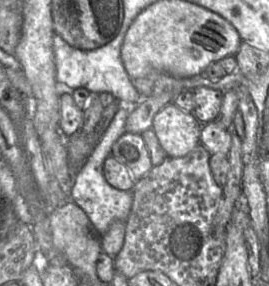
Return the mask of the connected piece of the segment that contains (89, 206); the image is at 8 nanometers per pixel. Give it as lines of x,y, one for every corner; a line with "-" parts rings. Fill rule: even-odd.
122,105
118,109
87,162
75,176
70,191
70,199
84,211
99,235
106,232
113,222
127,221
132,208
132,191
124,191
112,187
106,181
103,173
104,161
111,155
113,144
126,132
125,124
131,106
132,105

